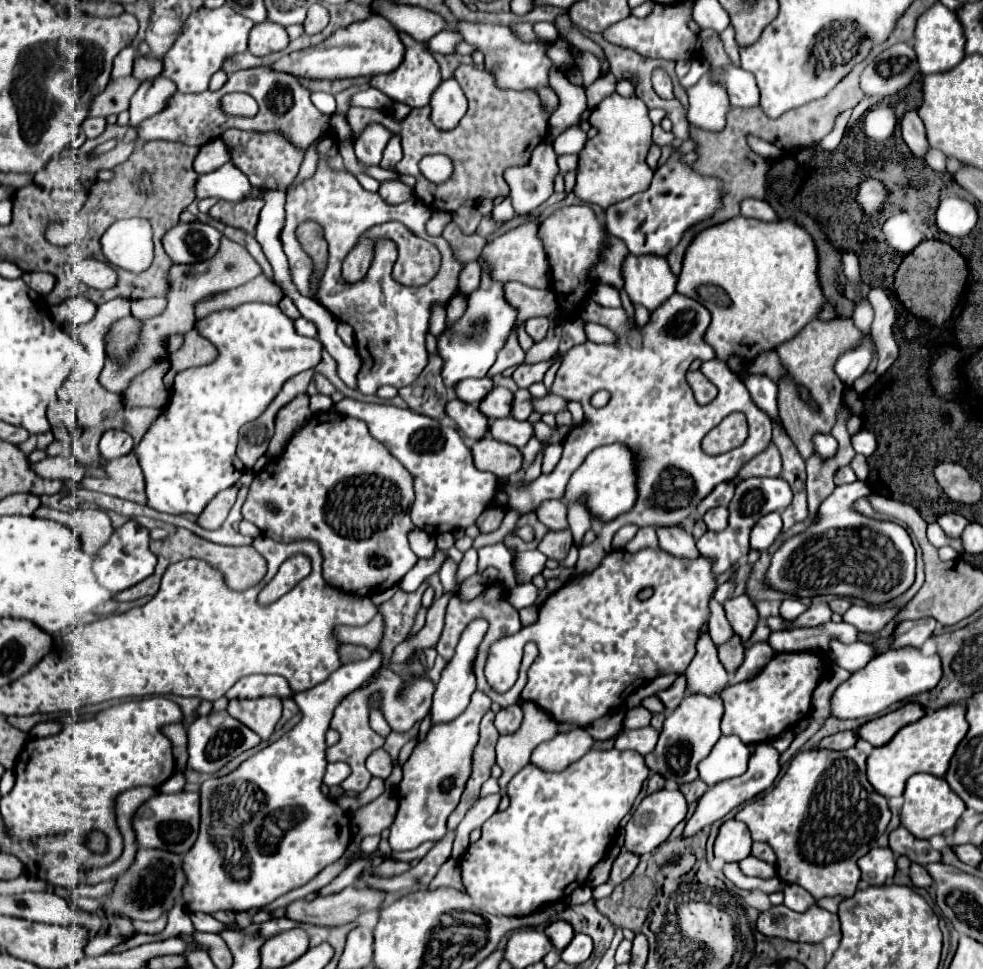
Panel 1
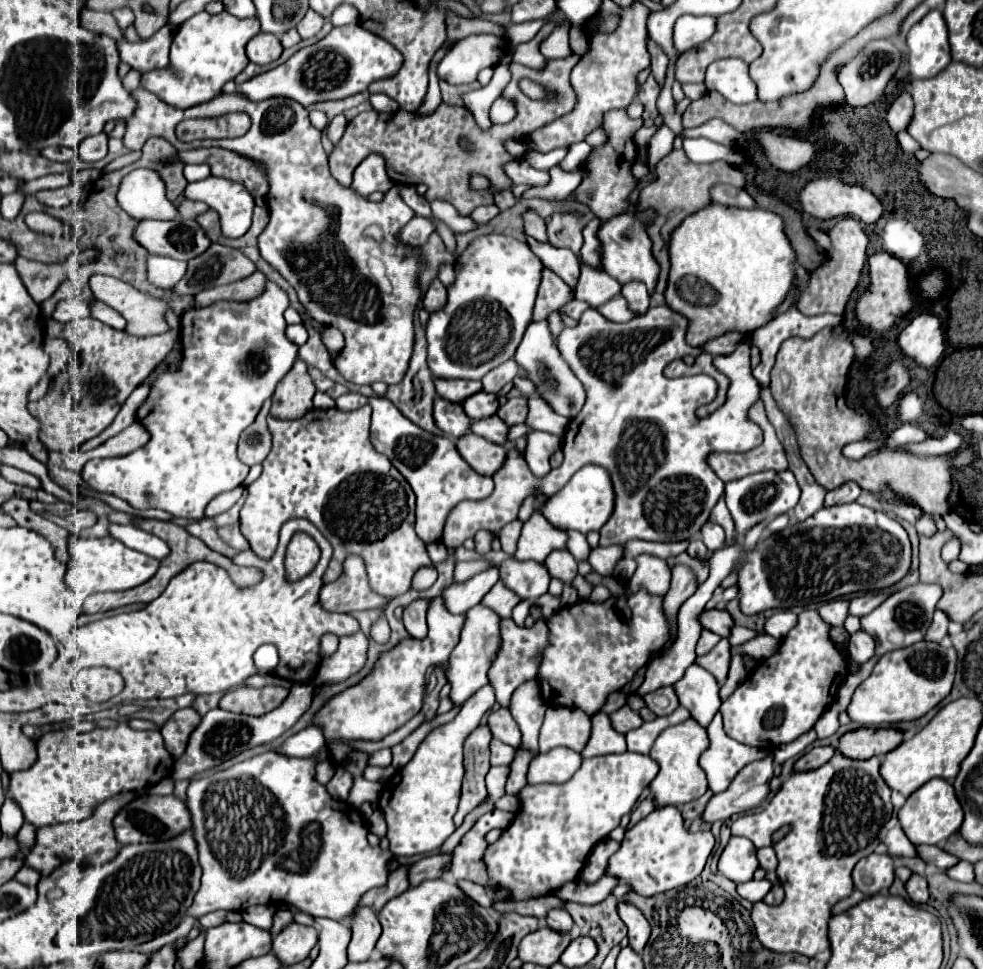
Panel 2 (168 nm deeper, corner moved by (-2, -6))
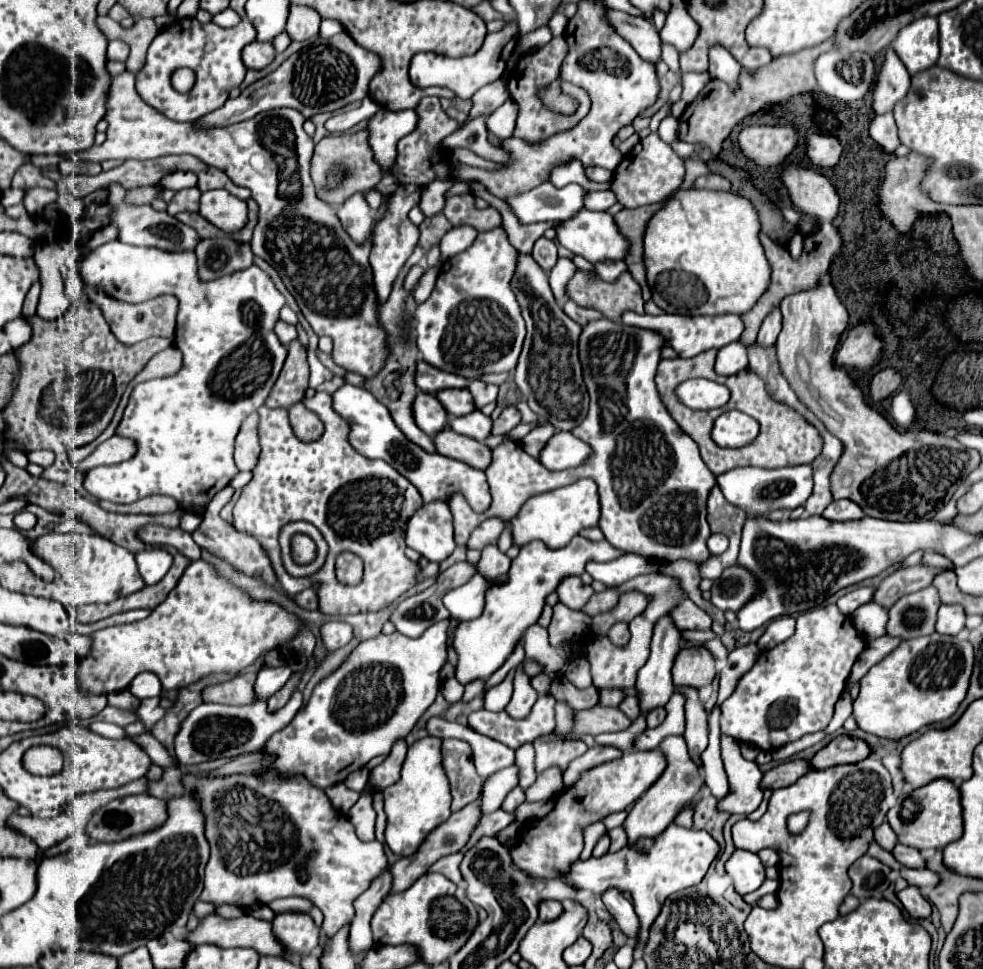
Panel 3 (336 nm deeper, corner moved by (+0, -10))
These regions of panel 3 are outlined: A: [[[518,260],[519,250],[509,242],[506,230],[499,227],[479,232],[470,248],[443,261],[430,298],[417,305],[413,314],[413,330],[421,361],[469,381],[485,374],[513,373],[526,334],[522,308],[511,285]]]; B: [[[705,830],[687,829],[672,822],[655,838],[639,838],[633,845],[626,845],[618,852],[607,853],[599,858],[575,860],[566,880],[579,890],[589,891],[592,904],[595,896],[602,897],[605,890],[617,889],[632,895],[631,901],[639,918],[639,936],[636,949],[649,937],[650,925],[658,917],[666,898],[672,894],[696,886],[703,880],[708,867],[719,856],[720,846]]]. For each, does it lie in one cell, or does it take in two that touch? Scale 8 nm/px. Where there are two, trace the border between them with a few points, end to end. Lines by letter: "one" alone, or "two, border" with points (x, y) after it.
A: one
B: one

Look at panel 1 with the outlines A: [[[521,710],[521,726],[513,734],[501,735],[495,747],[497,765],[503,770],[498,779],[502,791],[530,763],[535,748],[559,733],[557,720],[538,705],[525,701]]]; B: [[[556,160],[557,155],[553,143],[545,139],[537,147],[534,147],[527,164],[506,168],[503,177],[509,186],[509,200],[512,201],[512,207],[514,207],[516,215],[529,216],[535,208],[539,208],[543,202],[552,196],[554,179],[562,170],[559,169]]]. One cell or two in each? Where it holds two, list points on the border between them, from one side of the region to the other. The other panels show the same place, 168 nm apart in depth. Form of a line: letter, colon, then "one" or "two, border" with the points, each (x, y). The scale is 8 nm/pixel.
A: one
B: one

